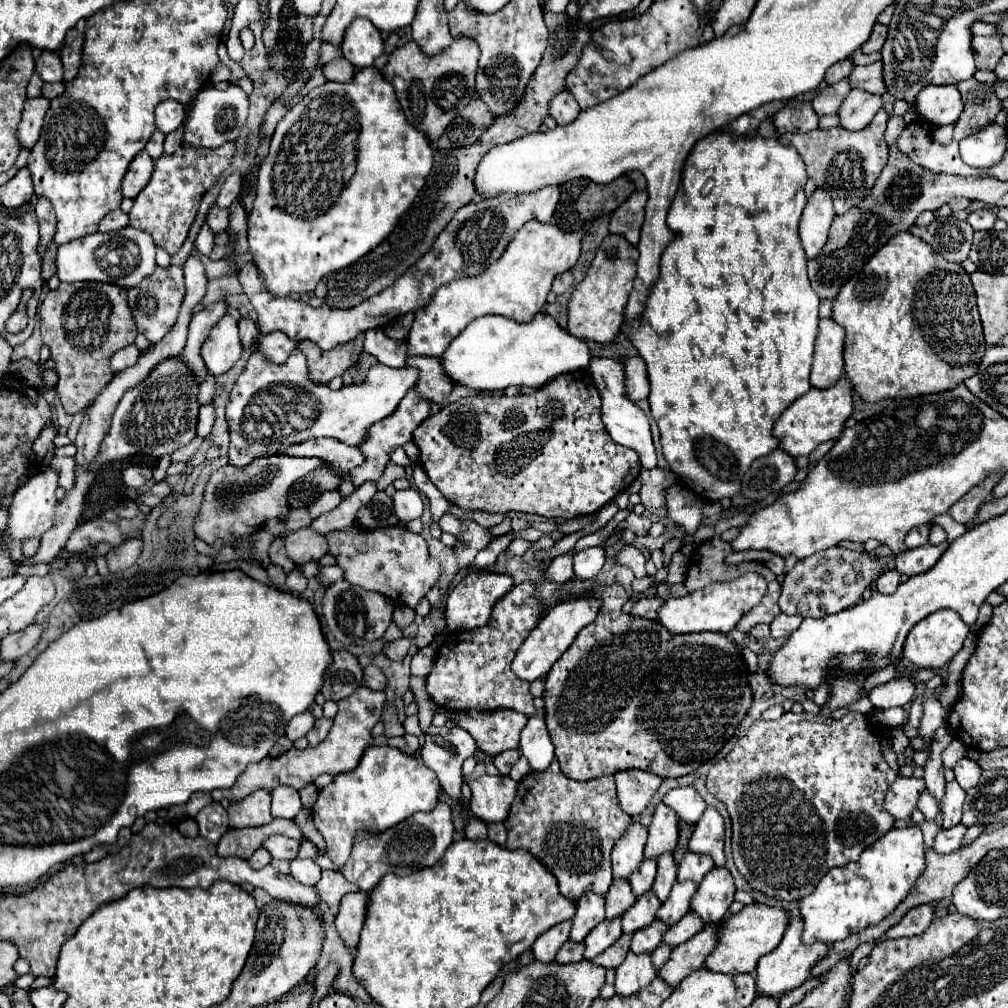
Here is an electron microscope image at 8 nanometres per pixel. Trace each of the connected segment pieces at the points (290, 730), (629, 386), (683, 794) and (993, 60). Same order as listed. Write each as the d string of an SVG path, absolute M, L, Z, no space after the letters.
M302 712L290 720L290 724L286 726L286 736L292 742L298 738L304 738L314 728L314 722L316 722L316 718L310 712Z
M640 356L626 358L626 392L630 400L640 402L650 394L650 380L646 374L646 364Z
M690 786L670 790L670 792L664 796L664 802L666 802L666 806L670 806L670 808L676 812L676 816L678 816L682 822L686 822L686 824L690 824L690 826L698 824L698 820L702 818L704 810L706 810L706 802L704 802L704 800L700 798L700 794L698 794L694 788L690 788Z
M974 36L972 50L974 50L976 68L990 70L990 72L994 72L996 64L1000 62L1000 58L1004 54L998 36Z

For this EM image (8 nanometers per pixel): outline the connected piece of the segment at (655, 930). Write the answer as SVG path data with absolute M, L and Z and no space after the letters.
M654 920L650 926L646 926L644 930L638 930L632 936L630 950L634 954L652 954L662 944L662 938L664 938L666 930L668 930L668 926L664 922Z

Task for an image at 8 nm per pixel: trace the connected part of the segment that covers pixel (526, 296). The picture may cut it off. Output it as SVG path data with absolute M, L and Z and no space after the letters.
M596 220L586 222L586 226L578 232L564 232L556 224L526 222L526 226L522 226L522 230L518 230L518 234L510 240L500 260L488 266L484 274L442 286L434 294L430 306L416 312L408 336L408 354L440 358L462 328L466 328L474 318L486 314L500 314L516 322L530 322L534 314L544 310L546 294L550 292L554 276L570 270L578 262L582 240L590 234L594 224Z

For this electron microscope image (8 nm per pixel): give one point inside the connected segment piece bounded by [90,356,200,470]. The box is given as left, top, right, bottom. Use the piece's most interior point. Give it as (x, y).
(158, 416)

